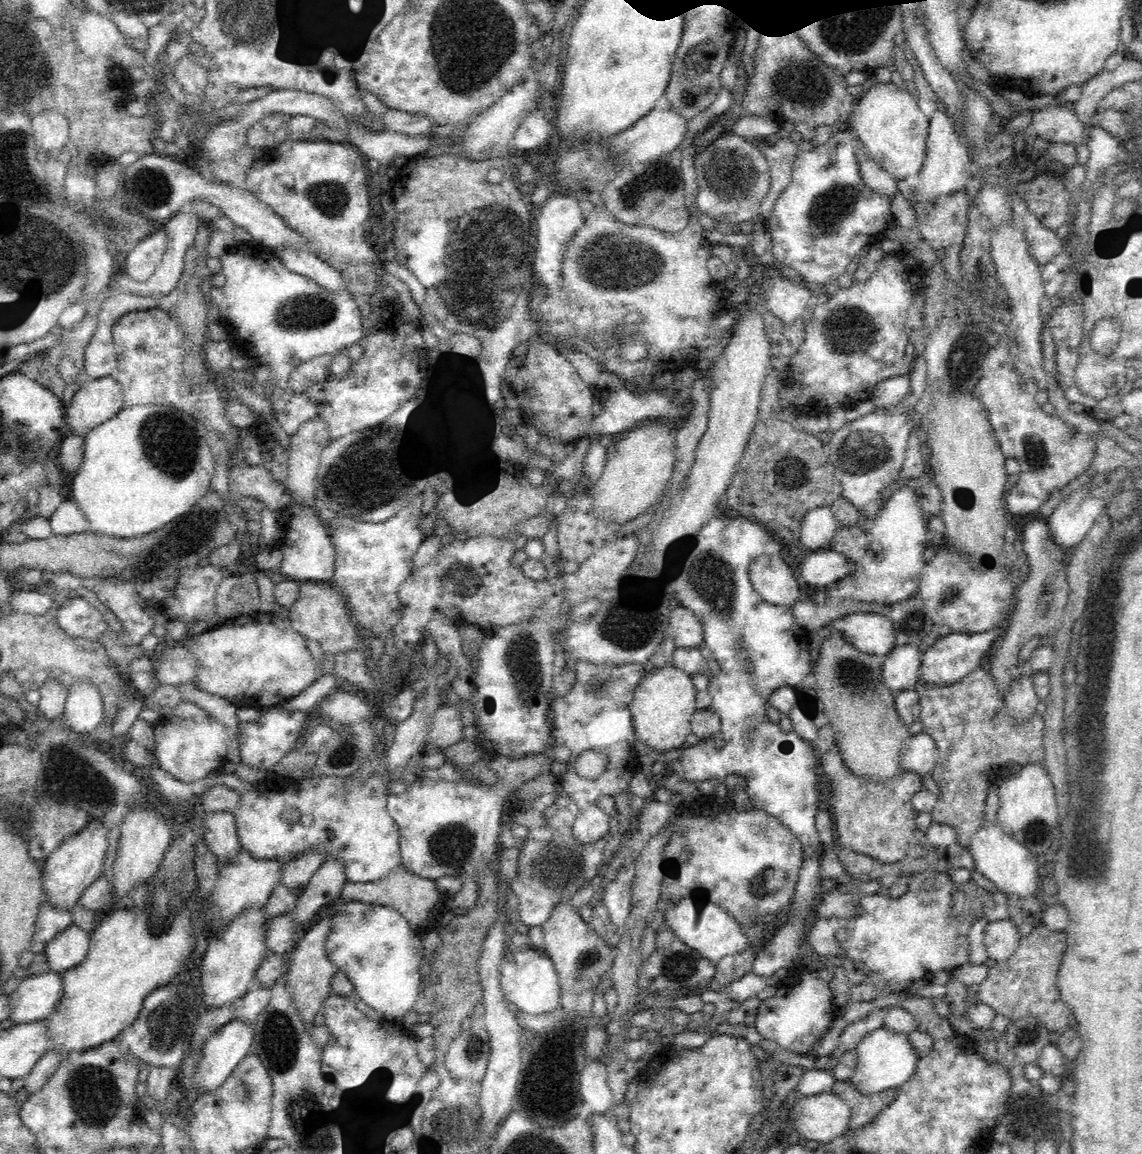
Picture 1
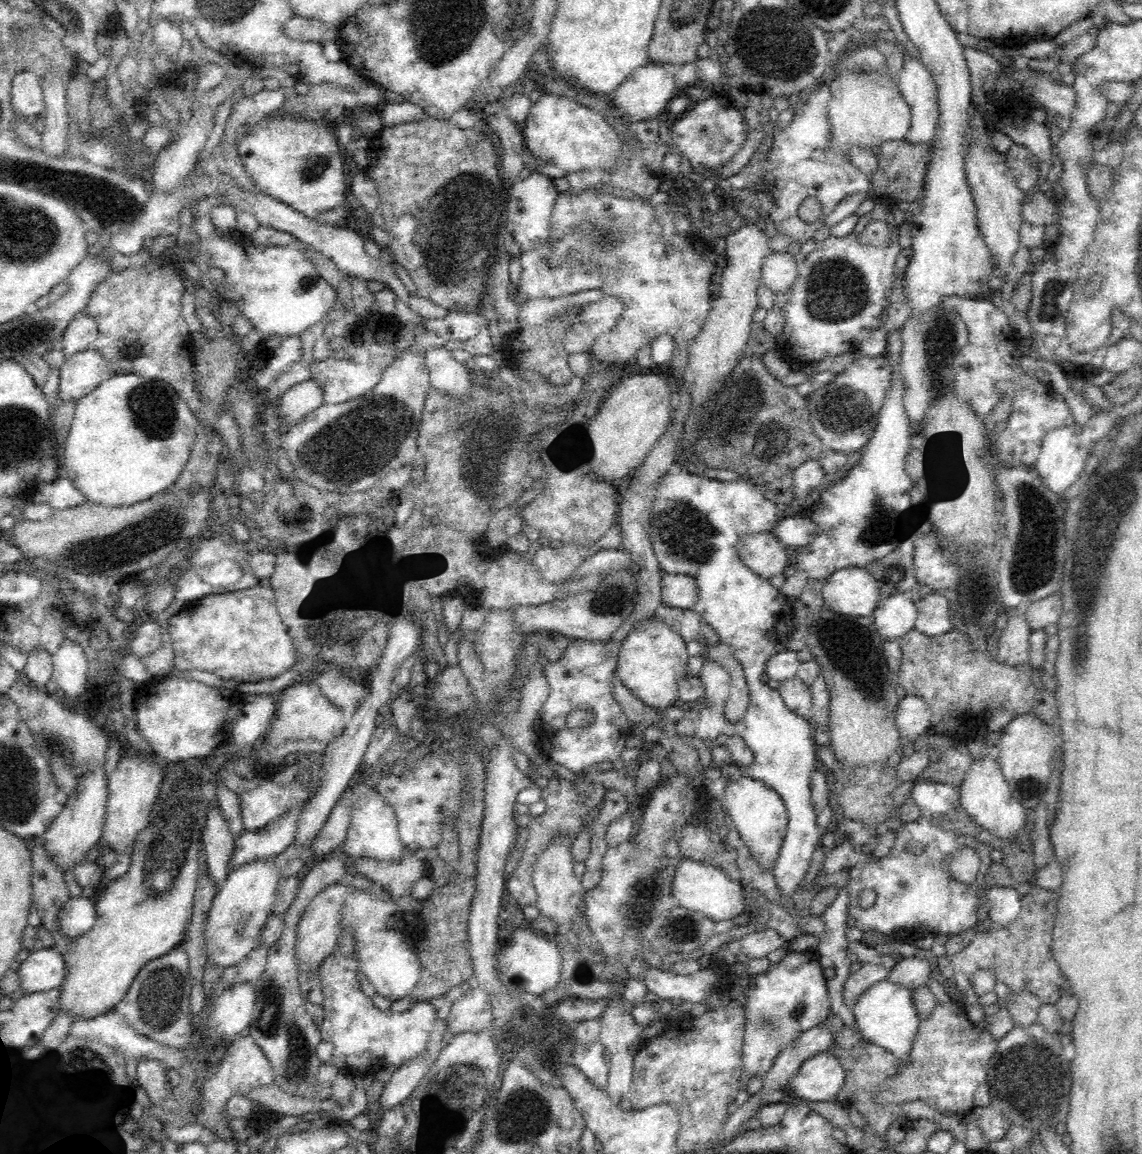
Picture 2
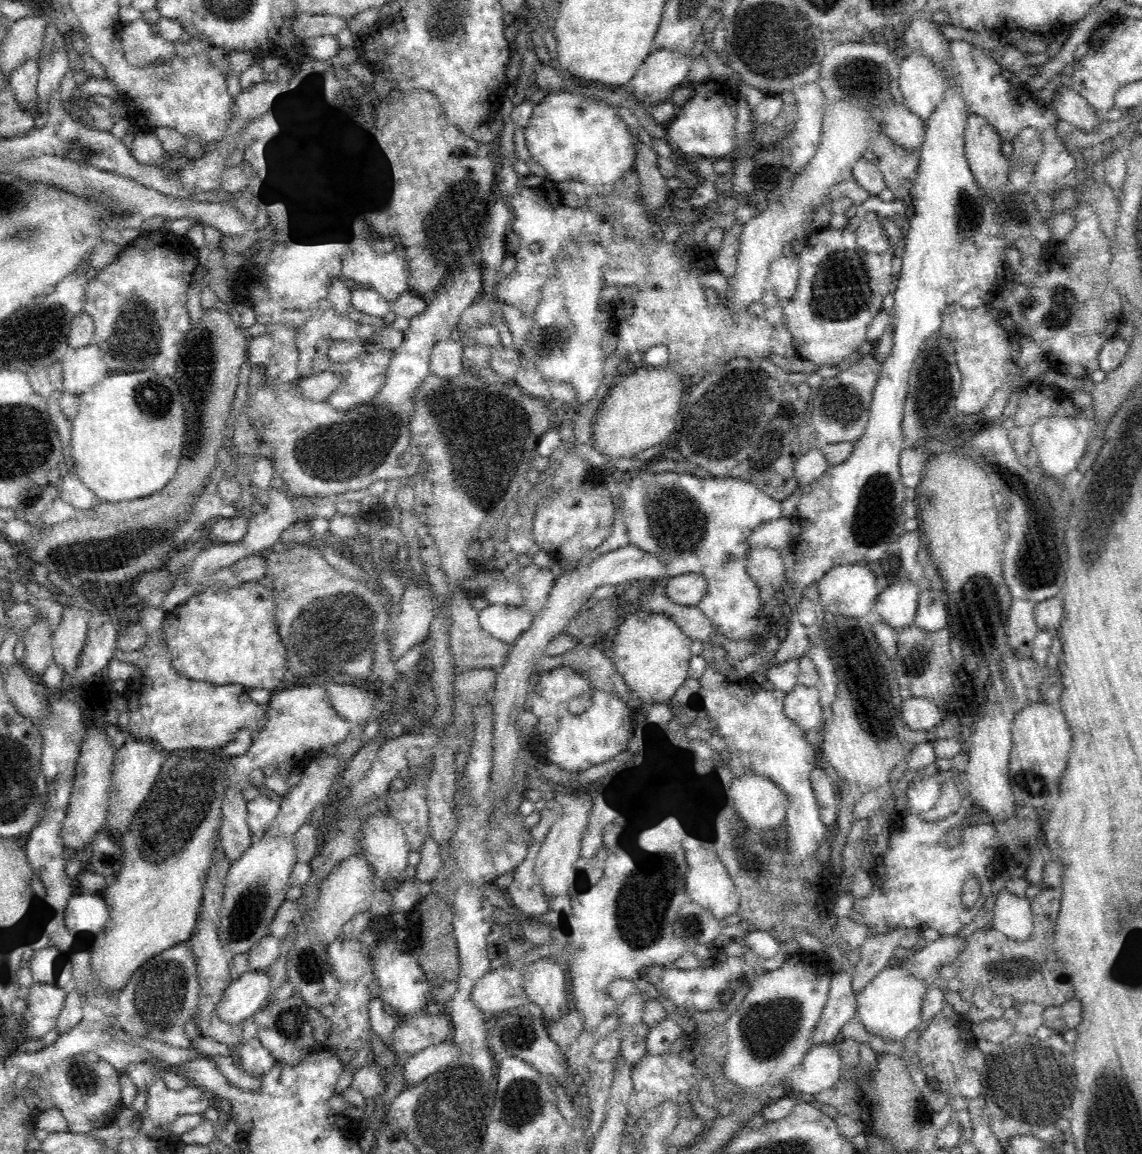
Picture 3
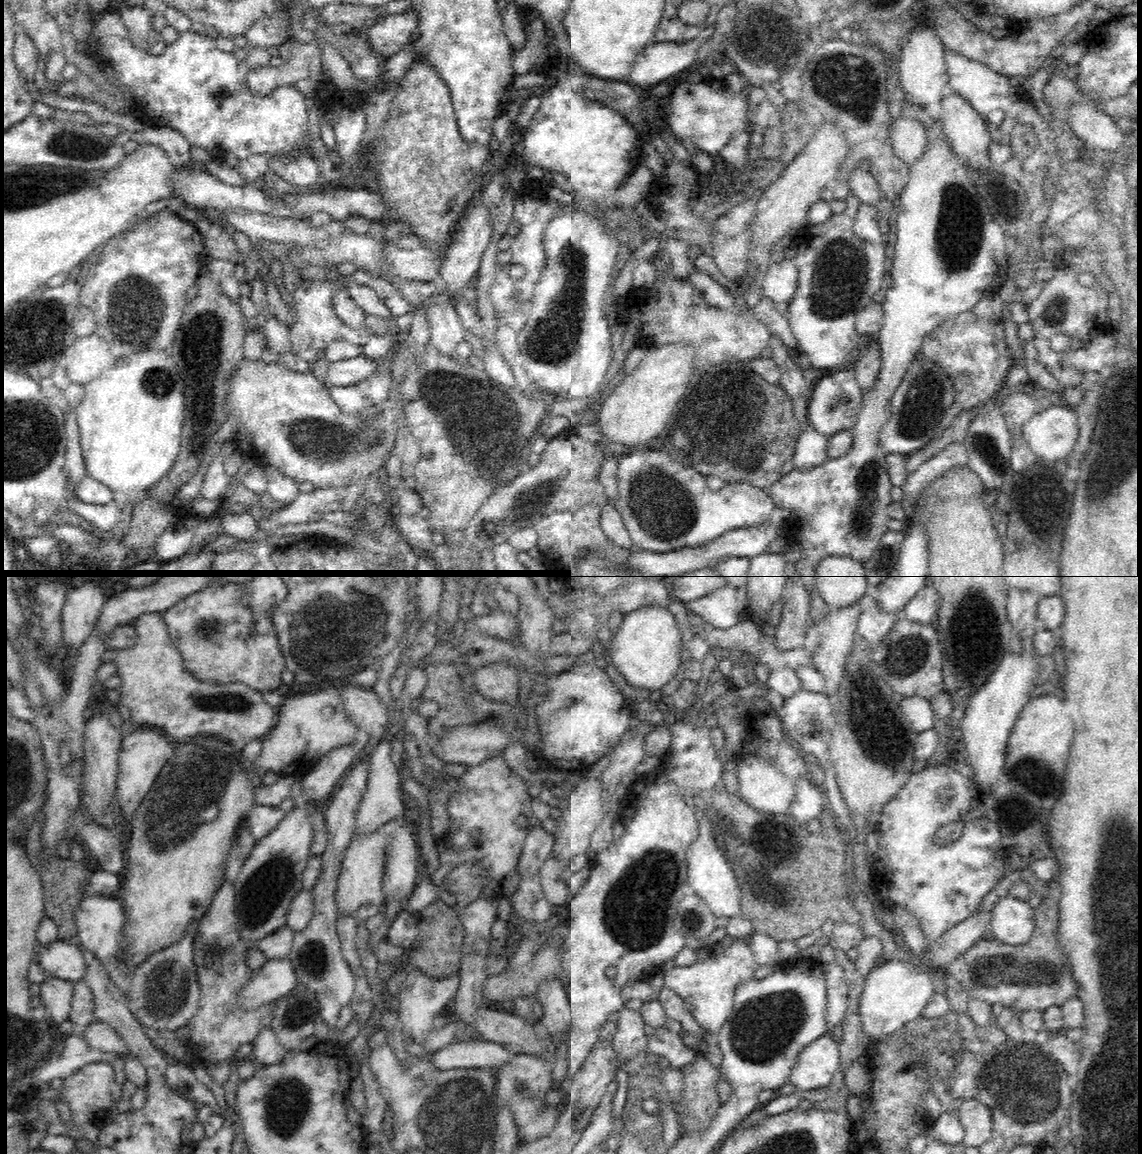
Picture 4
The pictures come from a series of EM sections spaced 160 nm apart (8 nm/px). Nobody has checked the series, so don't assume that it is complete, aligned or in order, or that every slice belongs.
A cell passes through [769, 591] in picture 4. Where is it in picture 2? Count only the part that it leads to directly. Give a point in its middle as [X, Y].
[763, 553]

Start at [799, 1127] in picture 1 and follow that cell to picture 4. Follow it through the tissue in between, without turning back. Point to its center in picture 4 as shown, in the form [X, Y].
[814, 1069]

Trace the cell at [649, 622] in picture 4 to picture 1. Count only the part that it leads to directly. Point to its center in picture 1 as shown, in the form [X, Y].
[662, 705]

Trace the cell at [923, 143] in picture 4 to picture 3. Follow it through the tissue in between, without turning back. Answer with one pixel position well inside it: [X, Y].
[847, 124]

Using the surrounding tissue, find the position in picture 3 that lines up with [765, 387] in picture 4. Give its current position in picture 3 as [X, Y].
[770, 388]

